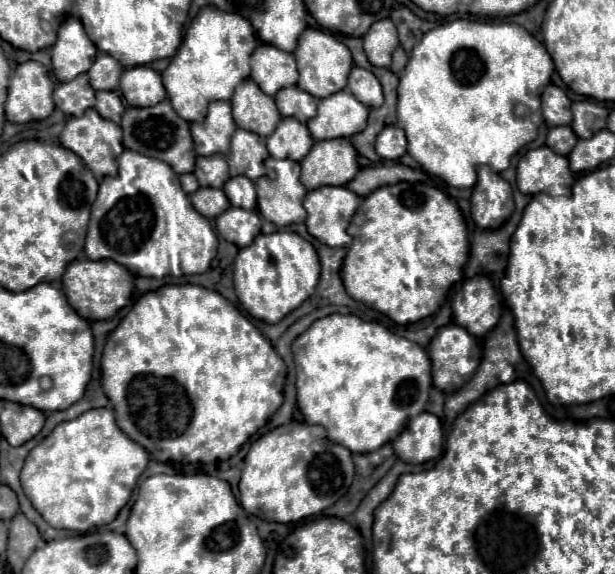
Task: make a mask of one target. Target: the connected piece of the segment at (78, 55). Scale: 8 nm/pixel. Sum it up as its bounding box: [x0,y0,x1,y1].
[52,16,96,82]

